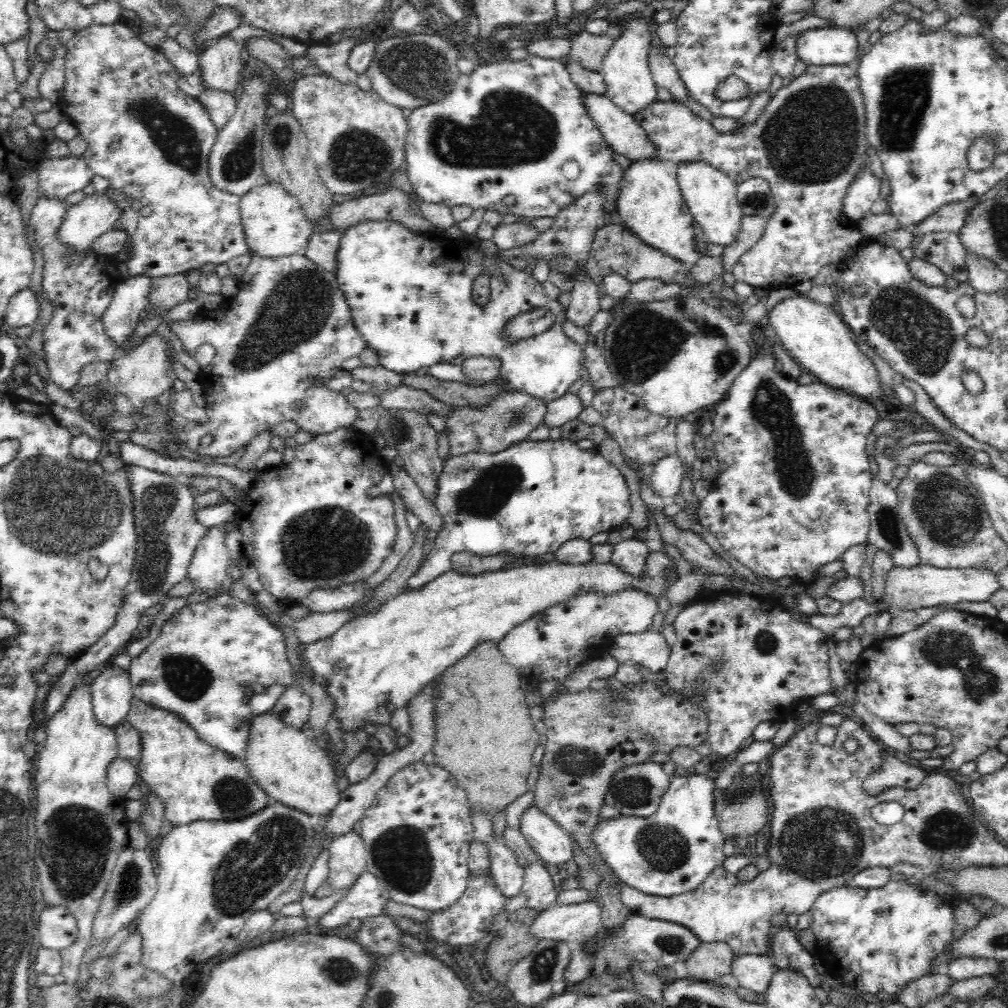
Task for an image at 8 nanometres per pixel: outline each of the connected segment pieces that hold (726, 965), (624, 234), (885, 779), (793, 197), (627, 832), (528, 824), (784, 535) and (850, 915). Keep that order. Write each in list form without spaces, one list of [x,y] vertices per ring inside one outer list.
[[[724,942],[701,943],[685,960],[687,976],[696,981],[716,981],[722,976],[731,974],[731,962],[735,959],[732,948]]]
[[[605,224],[598,230],[593,243],[591,257],[588,258],[588,262],[586,262],[586,266],[584,267],[586,267],[588,275],[590,275],[596,283],[603,282],[604,278],[610,276],[610,274],[617,274],[632,284],[640,282],[640,280],[654,279],[660,280],[664,284],[677,284],[680,288],[698,288],[698,290],[700,290],[702,286],[707,285],[706,283],[696,281],[696,279],[690,275],[690,266],[687,266],[678,259],[674,259],[672,256],[664,255],[660,250],[651,248],[648,244],[640,240],[640,238],[628,231],[622,224]]]
[[[883,752],[883,754],[884,764],[872,772],[864,782],[864,791],[872,795],[881,794],[884,790],[894,787],[907,790],[918,788],[928,776],[925,769],[902,762],[892,757],[890,753]]]
[[[850,62],[841,65],[807,66],[803,74],[792,78],[789,86],[783,86],[776,92],[776,97],[767,105],[765,114],[754,125],[741,129],[736,135],[732,135],[732,132],[718,134],[712,123],[709,124],[686,106],[673,101],[650,102],[648,108],[634,112],[636,125],[644,130],[656,151],[655,157],[662,163],[704,160],[736,184],[755,177],[769,183],[775,197],[775,211],[765,219],[762,238],[732,265],[731,271],[737,282],[771,290],[794,288],[801,280],[815,278],[828,264],[842,266],[850,262],[866,241],[859,233],[856,222],[844,214],[841,205],[842,195],[848,184],[852,184],[856,172],[862,166],[870,166],[866,155],[869,144],[866,139],[864,98],[861,96],[855,65]]]
[[[679,770],[669,778],[667,789],[652,816],[619,814],[607,819],[600,818],[587,839],[617,880],[644,894],[668,898],[696,890],[714,868],[722,866],[727,860],[722,851],[726,838],[720,832],[714,810],[714,790],[714,780],[708,775]]]
[[[530,803],[519,816],[519,831],[540,862],[561,865],[572,860],[570,834],[548,813]]]
[[[754,354],[750,364],[744,368],[744,372],[737,376],[727,395],[714,405],[711,414],[713,431],[711,440],[715,444],[715,454],[719,462],[718,476],[713,480],[708,495],[699,506],[699,520],[704,528],[710,530],[723,546],[736,560],[744,566],[752,568],[765,580],[780,580],[790,577],[803,584],[812,584],[818,578],[816,569],[822,564],[830,564],[840,558],[840,555],[851,546],[866,545],[870,521],[867,508],[870,502],[870,490],[872,486],[872,472],[870,472],[870,455],[866,453],[866,436],[879,420],[878,411],[866,400],[858,396],[848,394],[840,389],[826,384],[808,384],[801,386],[794,379],[789,379],[782,373],[774,371],[774,363],[777,359],[771,354]]]
[[[890,879],[882,888],[863,889],[858,886],[848,885],[823,892],[817,899],[809,913],[812,915],[810,930],[815,936],[815,955],[821,959],[828,970],[828,975],[840,978],[842,983],[859,990],[859,997],[867,1001],[874,997],[876,992],[884,991],[890,994],[898,994],[910,981],[920,978],[929,972],[930,964],[938,954],[944,952],[944,948],[951,942],[954,924],[953,910],[950,903],[946,903],[933,891],[920,889],[918,886],[908,885],[905,881]]]

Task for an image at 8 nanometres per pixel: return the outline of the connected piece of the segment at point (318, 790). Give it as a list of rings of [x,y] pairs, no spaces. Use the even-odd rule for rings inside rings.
[[[273,708],[252,716],[243,763],[246,765],[249,775],[267,797],[274,798],[290,807],[296,807],[296,809],[312,815],[315,820],[320,814],[331,812],[339,801],[339,791],[335,785],[336,775],[334,769],[330,767],[330,759],[326,755],[324,746],[310,736],[310,733],[285,724],[278,714],[273,712]]]

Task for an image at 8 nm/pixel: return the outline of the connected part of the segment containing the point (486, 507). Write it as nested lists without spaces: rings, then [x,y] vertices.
[[[561,438],[557,441],[550,441],[546,439],[544,441],[520,441],[506,450],[495,452],[492,454],[469,452],[465,455],[450,456],[440,476],[438,476],[438,488],[436,488],[436,502],[434,503],[437,508],[438,514],[441,516],[443,525],[435,538],[434,548],[424,555],[423,560],[418,567],[418,570],[413,576],[408,578],[405,591],[415,592],[421,590],[422,587],[427,586],[429,582],[436,580],[438,576],[441,576],[445,572],[450,572],[451,558],[456,553],[467,552],[473,555],[481,557],[494,556],[499,552],[504,551],[512,553],[512,555],[526,555],[527,557],[533,557],[542,553],[553,553],[561,544],[572,539],[582,539],[588,541],[593,534],[598,532],[610,532],[612,530],[619,530],[621,525],[626,522],[628,516],[630,516],[630,495],[628,493],[624,476],[614,465],[609,463],[602,455],[597,453],[595,447],[588,450],[580,449],[576,443]]]

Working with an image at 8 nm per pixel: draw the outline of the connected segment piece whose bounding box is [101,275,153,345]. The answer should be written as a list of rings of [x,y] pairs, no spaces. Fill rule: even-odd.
[[[148,275],[128,276],[116,285],[111,303],[101,321],[110,339],[118,345],[134,332],[140,314],[144,312],[150,300],[152,280]]]

